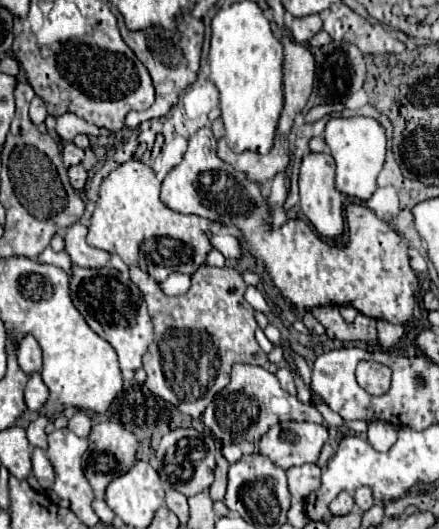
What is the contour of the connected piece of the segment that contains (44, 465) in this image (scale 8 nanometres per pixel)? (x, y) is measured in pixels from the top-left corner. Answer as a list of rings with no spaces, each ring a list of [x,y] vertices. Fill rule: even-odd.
[[[35,448],[33,454],[31,454],[31,464],[33,464],[33,474],[35,474],[37,482],[45,490],[49,490],[53,486],[53,482],[55,482],[55,470],[53,470],[53,466],[51,466],[45,450]]]

